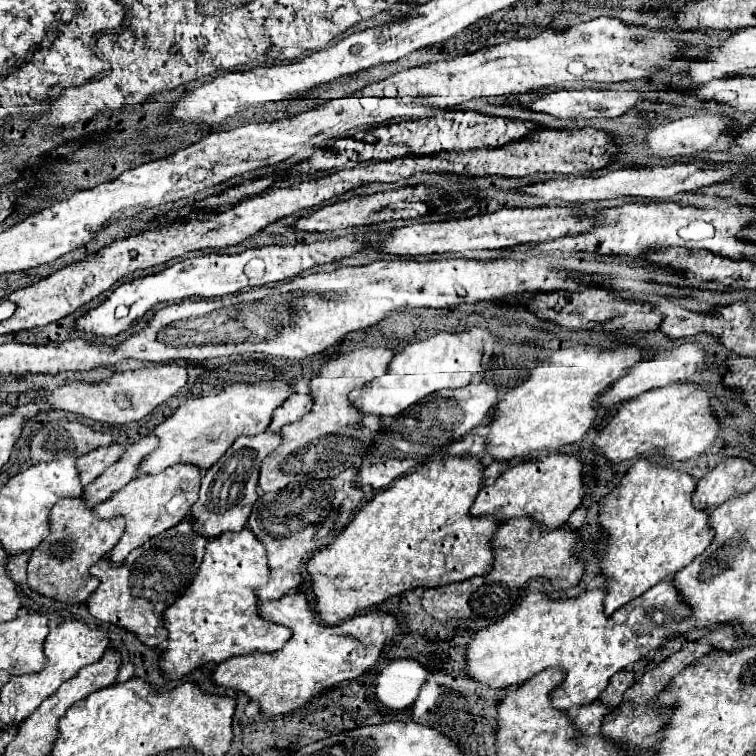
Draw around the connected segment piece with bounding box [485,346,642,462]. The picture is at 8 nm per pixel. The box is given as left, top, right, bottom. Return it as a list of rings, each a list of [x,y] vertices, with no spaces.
[[[573,346],[561,348],[549,356],[543,364],[533,368],[531,376],[513,390],[507,390],[495,408],[495,420],[491,424],[489,434],[485,436],[487,454],[497,462],[509,462],[513,458],[527,458],[533,452],[547,450],[557,452],[567,444],[575,444],[581,440],[583,434],[589,432],[593,420],[597,416],[595,402],[599,396],[619,378],[623,376],[635,362],[639,362],[642,351],[635,346],[619,346],[615,350],[601,350],[595,346]]]

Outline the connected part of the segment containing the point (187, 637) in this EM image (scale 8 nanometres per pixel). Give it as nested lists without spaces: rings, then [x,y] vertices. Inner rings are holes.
[[[247,528],[243,532],[225,532],[219,536],[219,540],[211,540],[205,546],[205,556],[199,566],[197,576],[193,578],[191,586],[171,604],[163,610],[163,624],[169,632],[167,648],[159,656],[159,670],[167,680],[179,680],[187,674],[191,674],[195,668],[207,666],[209,662],[221,664],[227,658],[233,656],[245,656],[253,652],[271,654],[283,648],[285,640],[289,640],[291,630],[283,628],[279,624],[271,624],[257,616],[257,600],[255,600],[255,588],[267,584],[269,568],[267,568],[267,550],[263,544],[255,538],[255,534]]]

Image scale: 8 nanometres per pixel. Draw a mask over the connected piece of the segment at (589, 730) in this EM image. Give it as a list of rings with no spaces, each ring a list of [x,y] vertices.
[[[589,704],[589,706],[581,706],[579,714],[573,720],[575,730],[579,730],[581,736],[595,736],[599,734],[599,726],[605,714],[609,714],[611,710],[601,706],[601,704]]]

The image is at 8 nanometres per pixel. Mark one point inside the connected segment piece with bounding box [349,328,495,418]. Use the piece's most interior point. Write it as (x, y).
(445, 360)

